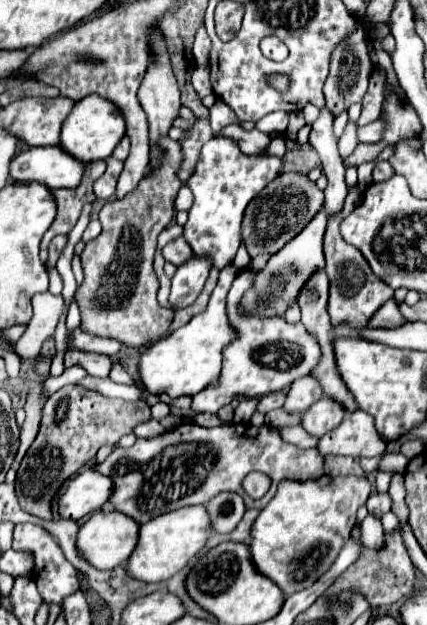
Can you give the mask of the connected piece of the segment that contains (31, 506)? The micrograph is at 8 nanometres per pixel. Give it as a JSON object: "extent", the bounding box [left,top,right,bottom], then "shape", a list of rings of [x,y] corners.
{"extent":[16,384,150,518],"shape":[[[72,384],[54,392],[44,406],[40,432],[26,452],[16,476],[16,496],[20,498],[20,506],[40,518],[52,518],[50,502],[58,488],[94,460],[98,448],[116,444],[122,436],[130,434],[134,426],[148,422],[150,418],[150,406],[144,400],[110,400],[98,392]]]}

